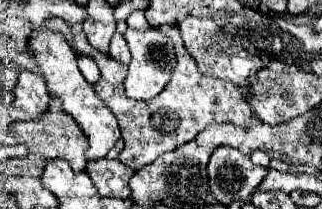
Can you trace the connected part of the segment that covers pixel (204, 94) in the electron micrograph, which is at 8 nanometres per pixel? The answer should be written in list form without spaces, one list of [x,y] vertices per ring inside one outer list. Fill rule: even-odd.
[[[82,24],[72,26],[74,48],[80,54],[90,56],[100,68],[102,76],[94,84],[94,88],[96,88],[96,94],[114,110],[114,114],[120,122],[120,130],[122,130],[122,138],[124,138],[124,150],[120,152],[118,160],[132,170],[140,170],[140,166],[154,162],[160,154],[170,152],[170,150],[178,148],[180,144],[194,140],[196,134],[212,122],[232,122],[236,126],[246,128],[250,124],[250,118],[252,118],[252,110],[246,102],[246,94],[236,84],[232,84],[228,80],[198,74],[196,62],[184,50],[184,44],[182,44],[182,38],[180,38],[180,32],[178,32],[176,26],[162,26],[160,30],[172,34],[178,64],[176,64],[176,68],[172,72],[172,80],[168,82],[164,92],[160,92],[156,98],[152,98],[148,102],[136,102],[136,100],[126,98],[126,94],[124,94],[126,66],[122,62],[116,62],[108,54],[102,54],[96,48],[88,46],[88,40],[84,38]]]

